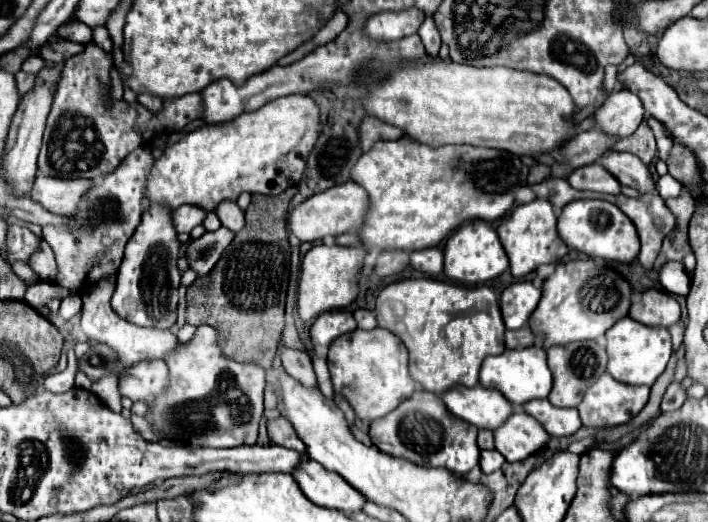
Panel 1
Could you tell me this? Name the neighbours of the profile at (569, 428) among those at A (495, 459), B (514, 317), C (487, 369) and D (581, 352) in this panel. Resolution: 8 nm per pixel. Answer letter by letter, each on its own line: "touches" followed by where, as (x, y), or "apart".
A: apart
B: apart
C: touches (533, 399)
D: touches (559, 406)

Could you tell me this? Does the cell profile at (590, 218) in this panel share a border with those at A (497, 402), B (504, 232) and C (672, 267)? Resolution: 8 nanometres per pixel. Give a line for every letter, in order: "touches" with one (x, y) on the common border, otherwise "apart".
A: apart
B: touches (560, 235)
C: apart

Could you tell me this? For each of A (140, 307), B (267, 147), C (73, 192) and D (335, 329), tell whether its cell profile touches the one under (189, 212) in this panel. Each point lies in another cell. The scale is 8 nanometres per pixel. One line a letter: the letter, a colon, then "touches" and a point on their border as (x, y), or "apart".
A: touches (172, 223)
B: touches (192, 204)
C: apart
D: apart

